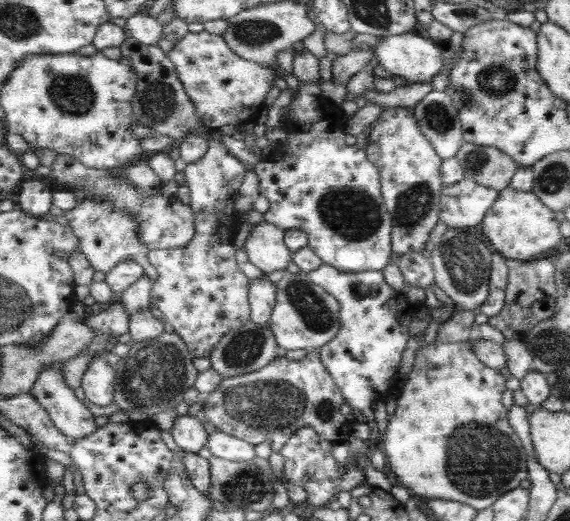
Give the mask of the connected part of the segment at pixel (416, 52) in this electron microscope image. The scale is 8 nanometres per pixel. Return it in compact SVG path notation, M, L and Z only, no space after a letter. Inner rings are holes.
M407 32L399 35L388 35L382 38L376 46L374 53L385 70L393 75L402 76L410 82L432 82L434 76L444 68L444 61L447 57L447 51L442 48L443 45L437 44L426 37L423 32Z

